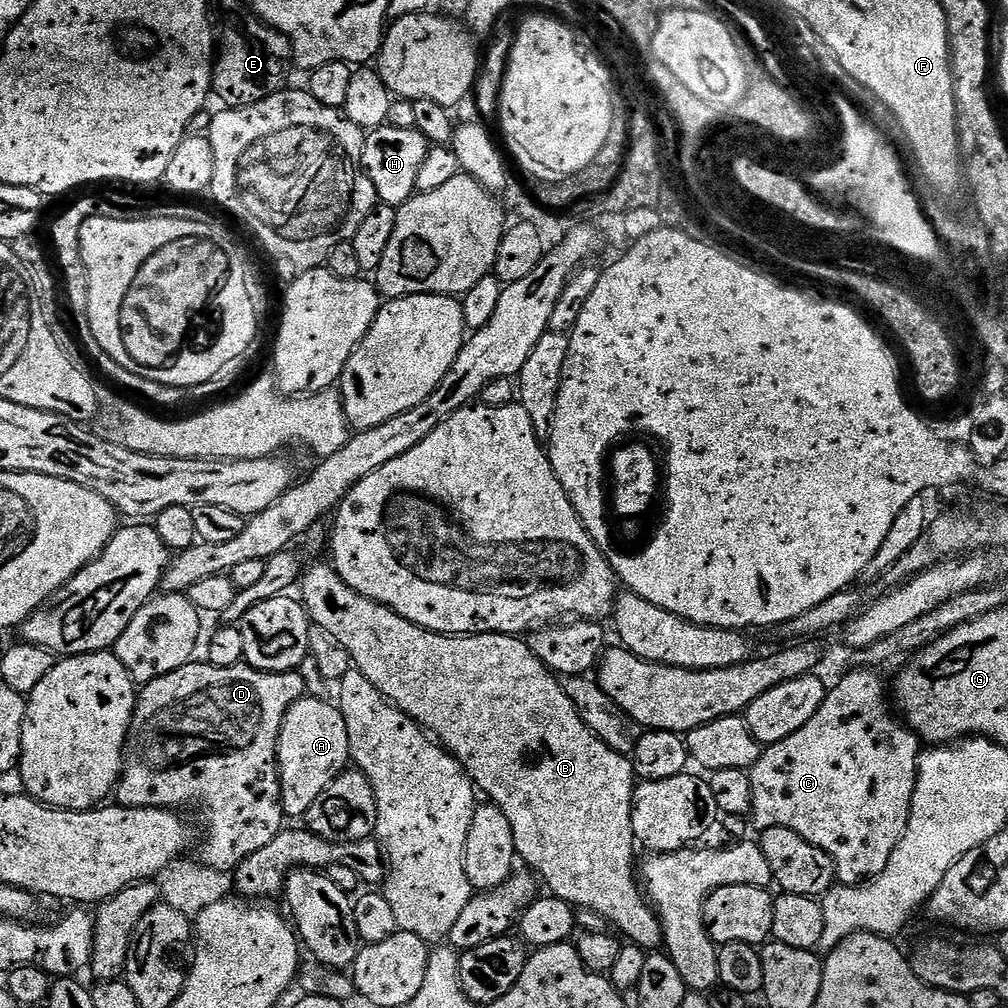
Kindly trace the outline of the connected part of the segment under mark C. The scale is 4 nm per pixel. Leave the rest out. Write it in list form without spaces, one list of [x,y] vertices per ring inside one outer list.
[[[868,667],[848,670],[833,688],[831,685],[825,691],[818,714],[814,714],[802,730],[794,730],[790,738],[767,745],[750,770],[751,819],[756,819],[764,828],[775,824],[786,826],[802,834],[806,842],[826,850],[836,863],[836,878],[842,884],[858,884],[886,870],[894,846],[898,846],[902,834],[906,834],[916,785],[916,764],[920,761],[922,741],[894,715],[889,689],[888,692],[884,689],[884,680],[879,675],[879,671]]]

